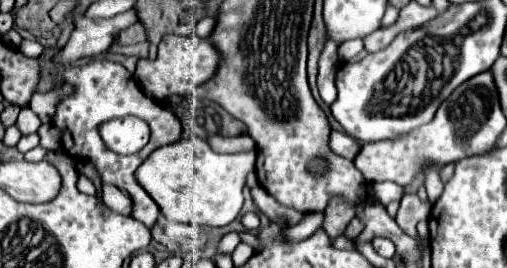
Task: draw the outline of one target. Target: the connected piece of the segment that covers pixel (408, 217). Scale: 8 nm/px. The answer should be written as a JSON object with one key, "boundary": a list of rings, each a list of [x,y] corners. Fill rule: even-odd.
{"boundary":[[[402,196],[402,202],[400,202],[400,212],[396,214],[396,222],[398,226],[412,238],[416,239],[418,244],[423,248],[428,248],[429,239],[421,238],[416,232],[416,224],[424,218],[430,216],[430,206],[428,202],[422,202],[418,196]]]}

